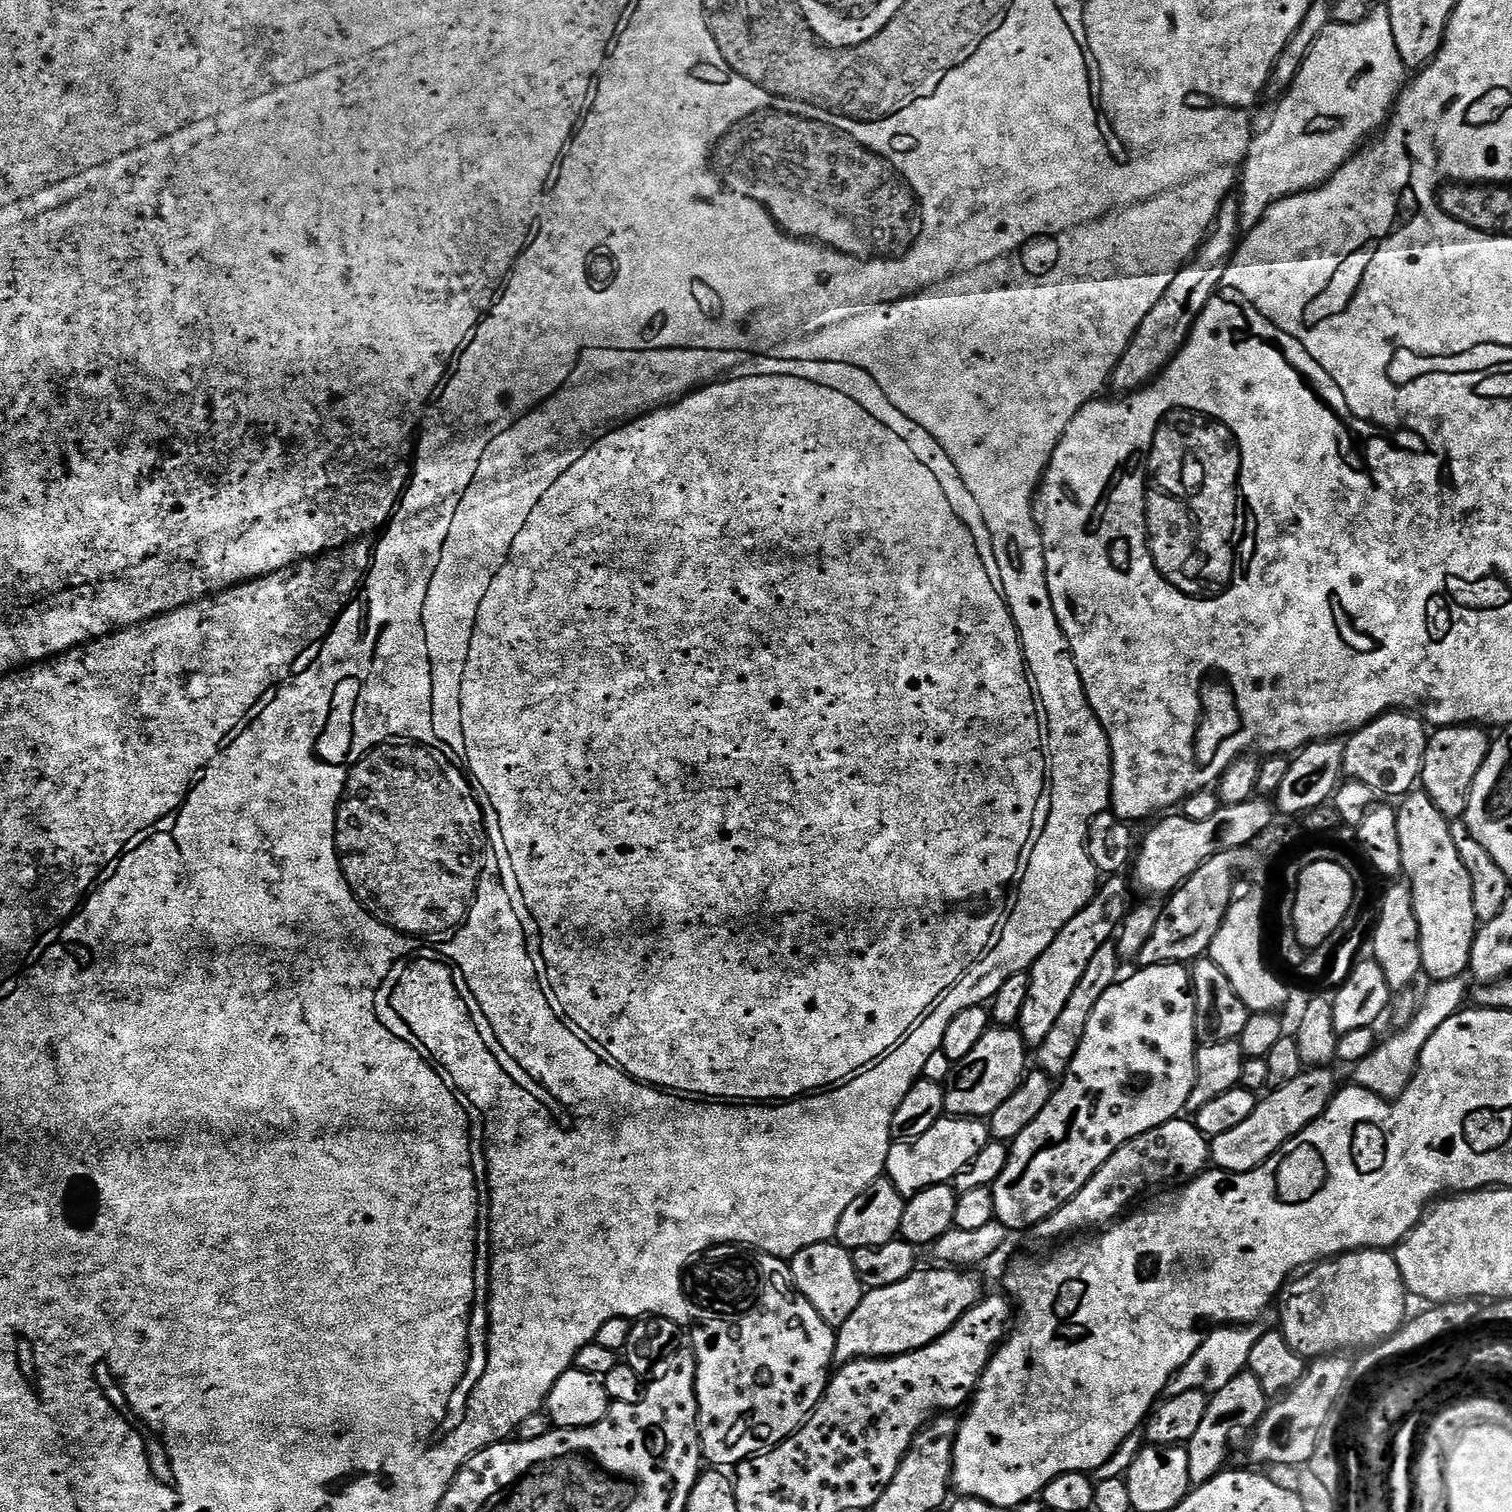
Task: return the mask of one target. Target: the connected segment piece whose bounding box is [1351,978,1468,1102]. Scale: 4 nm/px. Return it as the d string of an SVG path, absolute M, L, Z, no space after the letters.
M1461 978L1429 983L1428 993L1424 997L1423 995L1419 997L1416 1013L1410 1018L1409 1024L1393 1031L1394 1034L1389 1040L1381 1039L1375 1050L1351 1069L1352 1076L1356 1079L1353 1080L1355 1087L1370 1090L1389 1102L1397 1100L1414 1078L1422 1054L1422 1046L1430 1042L1434 1030L1438 1030L1438 1026L1442 1026L1446 1018L1450 1018L1465 1007L1464 995L1467 994L1468 988L1464 983Z

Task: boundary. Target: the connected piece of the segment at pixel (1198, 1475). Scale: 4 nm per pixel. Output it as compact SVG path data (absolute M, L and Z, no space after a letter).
M1250 1371L1239 1372L1234 1382L1222 1386L1222 1390L1211 1393L1206 1406L1206 1418L1198 1425L1194 1438L1188 1443L1188 1457L1190 1458L1190 1478L1193 1485L1205 1484L1214 1479L1219 1472L1225 1471L1228 1455L1235 1444L1243 1445L1251 1437L1255 1427L1264 1417L1270 1407L1270 1398L1262 1390L1258 1378Z

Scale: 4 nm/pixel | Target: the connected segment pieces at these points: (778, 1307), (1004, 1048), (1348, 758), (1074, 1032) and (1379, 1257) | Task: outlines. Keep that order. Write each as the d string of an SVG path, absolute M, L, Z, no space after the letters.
M768 1258L763 1261L762 1272L765 1277L773 1276L776 1281L765 1283L764 1295L755 1310L748 1310L752 1312L737 1320L697 1323L690 1332L690 1347L696 1354L700 1446L703 1459L707 1463L709 1460L712 1466L735 1466L752 1456L759 1456L761 1452L769 1452L787 1436L793 1436L824 1397L834 1368L836 1333L833 1325L824 1321L822 1314L810 1306L802 1293L794 1290L791 1263L784 1258Z
M1012 1026L989 1027L982 1042L978 1042L978 1046L974 1046L974 1050L970 1050L970 1054L966 1054L966 1058L955 1065L954 1075L944 1093L945 1113L949 1116L991 1118L994 1110L998 1110L998 1106L1002 1106L1002 1102L1006 1102L1006 1098L1013 1096L1024 1083L1025 1075L1030 1068L1028 1060L1030 1064L1030 1049L1024 1043L1019 1030Z
M1408 710L1386 712L1347 737L1344 776L1362 782L1362 786L1370 786L1381 797L1403 798L1417 787L1429 735L1429 729L1419 715Z
M1109 942L1095 951L1094 958L1091 958L1086 972L1074 989L1074 994L1067 999L1066 1006L1063 1007L1062 1014L1058 1017L1058 1022L1051 1027L1050 1034L1047 1035L1040 1048L1035 1049L1034 1060L1035 1063L1036 1060L1040 1063L1037 1064L1039 1071L1053 1078L1063 1077L1067 1072L1070 1062L1086 1034L1086 1022L1090 1022L1090 1014L1094 1014L1094 1006L1098 1006L1098 998L1102 998L1102 994L1106 994L1106 990L1110 990L1110 986L1116 983L1121 975L1120 967L1122 967L1120 951L1116 949L1115 943Z
M1362 1248L1358 1252L1346 1252L1343 1256L1337 1256L1331 1262L1317 1263L1311 1270L1293 1279L1287 1285L1286 1292L1289 1292L1289 1296L1283 1297L1284 1309L1280 1312L1278 1331L1286 1338L1288 1345L1305 1358L1348 1354L1351 1348L1367 1350L1396 1335L1410 1316L1410 1293L1398 1270L1395 1255L1378 1248Z

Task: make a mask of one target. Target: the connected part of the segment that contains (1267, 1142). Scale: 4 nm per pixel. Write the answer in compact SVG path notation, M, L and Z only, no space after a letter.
M1313 1067L1294 1078L1290 1086L1271 1089L1257 1103L1254 1114L1250 1114L1246 1122L1234 1126L1234 1130L1226 1134L1211 1137L1211 1163L1222 1172L1249 1172L1266 1163L1287 1140L1306 1130L1306 1126L1310 1126L1310 1122L1314 1122L1326 1110L1338 1091L1336 1076L1332 1071L1331 1067Z

